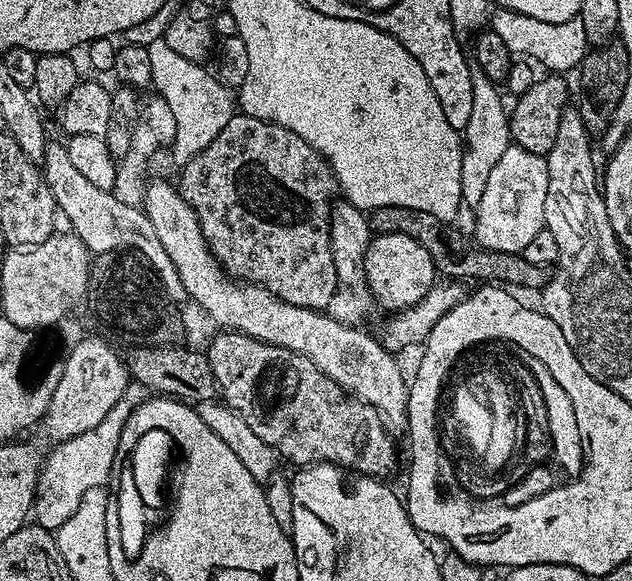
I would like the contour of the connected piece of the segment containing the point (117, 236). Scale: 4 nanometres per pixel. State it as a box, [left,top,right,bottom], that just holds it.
[41,141,187,302]

